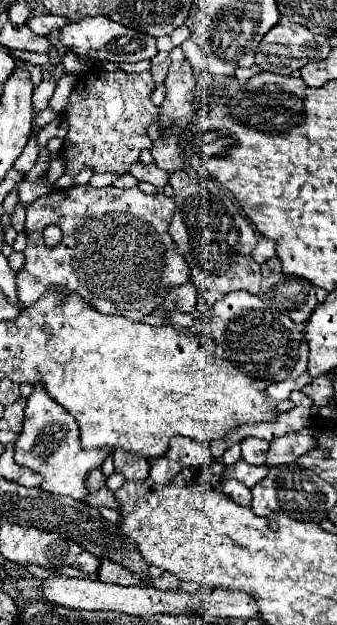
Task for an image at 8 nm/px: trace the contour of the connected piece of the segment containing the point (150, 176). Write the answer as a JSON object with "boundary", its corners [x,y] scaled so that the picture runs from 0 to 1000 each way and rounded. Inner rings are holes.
{"boundary":[[[404,259],[398,266],[386,266],[386,278],[398,285],[409,285],[415,291],[445,291],[463,301],[487,301],[487,294],[499,291],[499,275],[475,272],[463,262],[421,262]]]}

